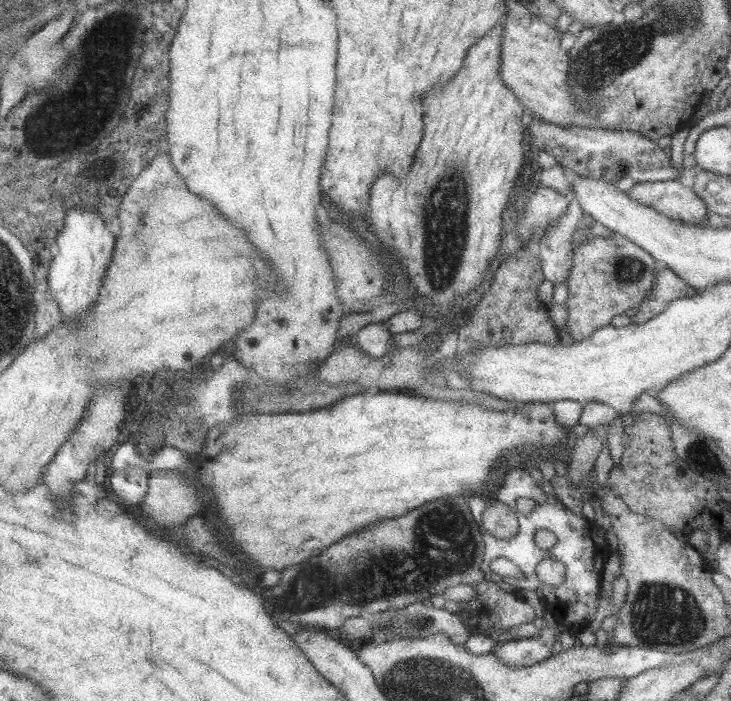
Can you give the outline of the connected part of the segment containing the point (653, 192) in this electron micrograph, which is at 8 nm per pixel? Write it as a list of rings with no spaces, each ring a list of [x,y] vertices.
[[[678,180],[635,182],[626,195],[639,204],[646,204],[655,212],[681,223],[699,224],[707,220],[705,203],[691,187],[685,187]]]

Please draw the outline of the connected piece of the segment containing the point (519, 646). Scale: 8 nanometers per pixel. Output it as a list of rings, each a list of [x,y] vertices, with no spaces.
[[[521,638],[519,640],[507,640],[495,643],[490,650],[500,662],[511,668],[521,668],[538,663],[551,656],[551,640],[543,644],[541,638]]]

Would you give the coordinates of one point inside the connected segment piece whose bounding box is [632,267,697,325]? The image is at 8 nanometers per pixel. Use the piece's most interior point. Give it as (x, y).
(667, 287)

